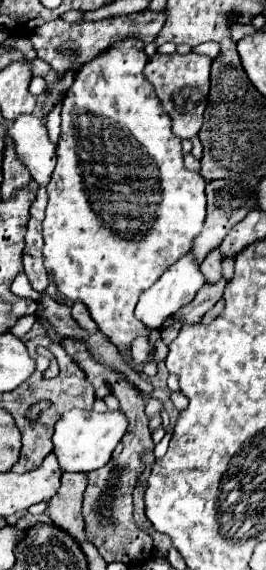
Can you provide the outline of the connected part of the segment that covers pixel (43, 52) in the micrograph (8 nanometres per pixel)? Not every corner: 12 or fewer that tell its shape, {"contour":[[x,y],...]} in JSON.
{"contour":[[58,17],[30,41],[58,75],[134,37],[122,17]]}

